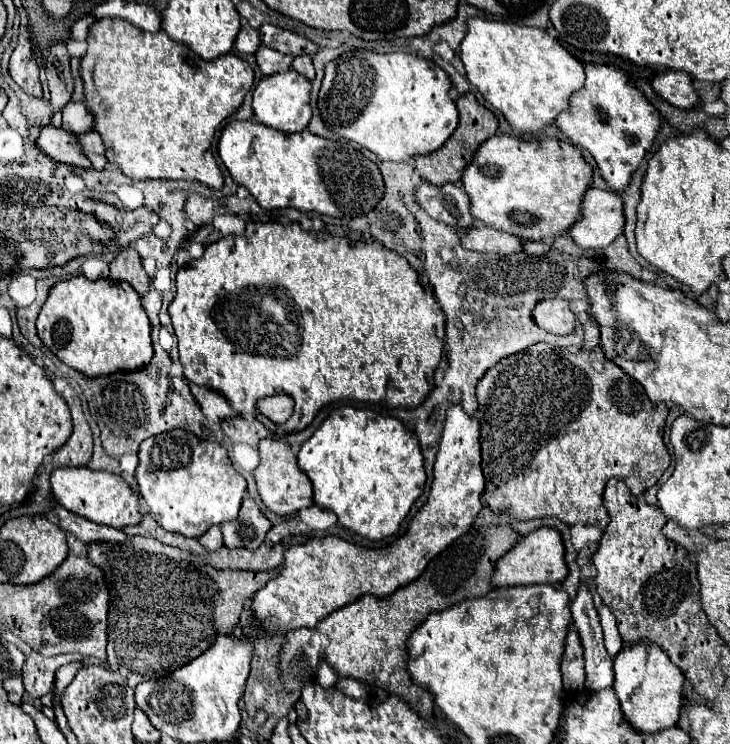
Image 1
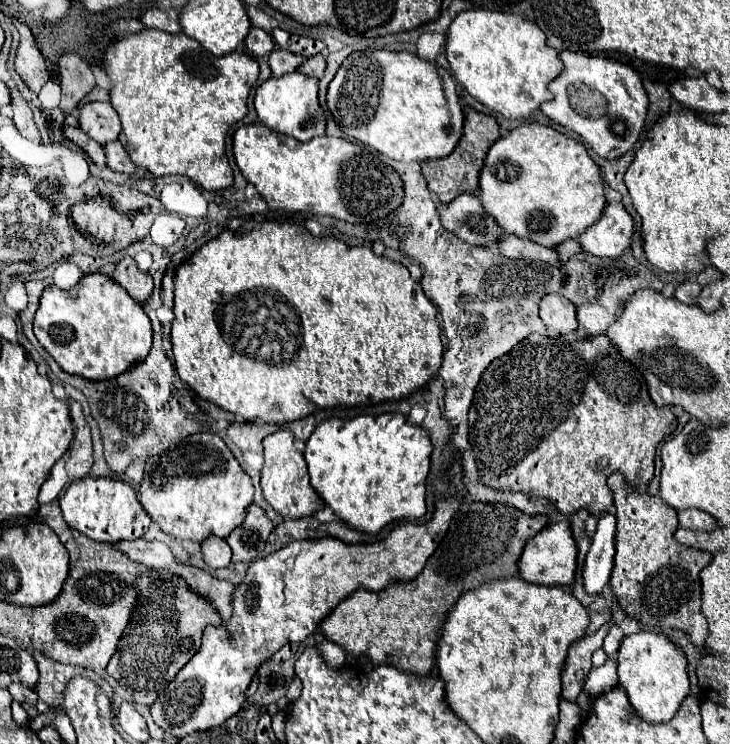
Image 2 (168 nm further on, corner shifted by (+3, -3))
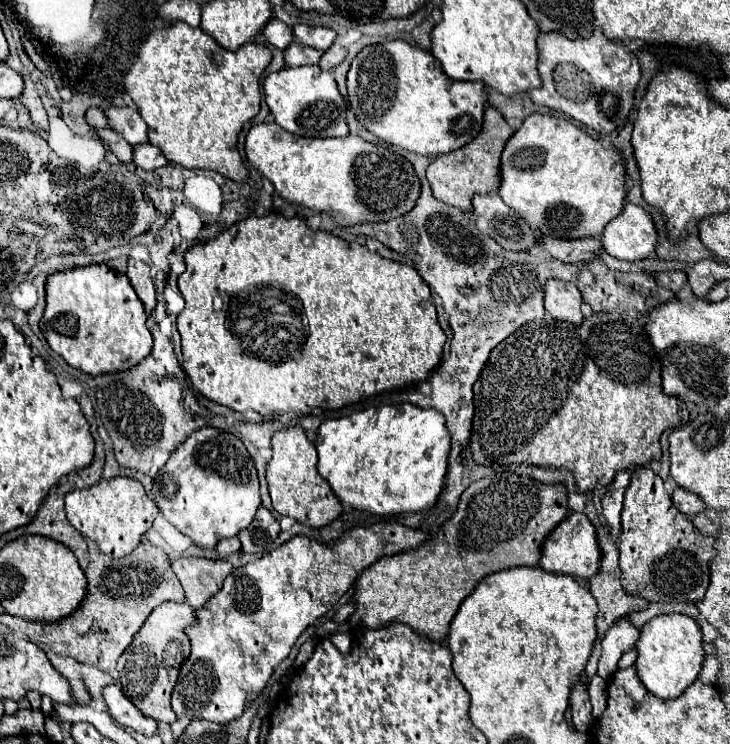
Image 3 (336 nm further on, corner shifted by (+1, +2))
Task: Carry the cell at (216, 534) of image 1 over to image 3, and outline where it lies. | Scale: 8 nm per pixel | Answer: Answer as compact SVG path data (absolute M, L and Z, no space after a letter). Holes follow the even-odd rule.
M223 538L223 540L217 544L215 550L217 550L219 554L223 554L223 556L229 556L229 554L241 550L241 542L239 542L237 538Z

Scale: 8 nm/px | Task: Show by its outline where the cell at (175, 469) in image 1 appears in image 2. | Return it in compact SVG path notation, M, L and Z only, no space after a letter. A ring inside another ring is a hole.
M197 433L175 445L169 445L169 449L165 449L161 455L147 459L143 483L139 489L139 503L165 533L177 539L203 541L209 535L225 539L245 519L245 509L249 503L253 503L253 483L219 435Z

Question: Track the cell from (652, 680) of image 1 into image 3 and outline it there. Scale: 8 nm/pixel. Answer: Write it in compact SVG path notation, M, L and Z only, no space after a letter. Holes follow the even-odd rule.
M659 614L651 618L641 628L641 638L637 644L639 656L635 662L637 674L645 688L659 696L661 700L677 698L687 686L691 686L703 668L705 652L703 652L703 636L697 620L687 614Z

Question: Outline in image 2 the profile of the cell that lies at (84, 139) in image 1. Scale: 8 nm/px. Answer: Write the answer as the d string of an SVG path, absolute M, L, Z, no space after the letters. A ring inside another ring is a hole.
M109 141L103 145L105 149L105 157L107 157L107 167L119 173L133 173L137 167L129 161L125 149L121 147L119 141Z

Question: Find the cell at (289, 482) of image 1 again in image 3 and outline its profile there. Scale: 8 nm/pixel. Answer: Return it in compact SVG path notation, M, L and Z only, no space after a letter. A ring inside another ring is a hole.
M301 426L279 430L271 438L273 458L267 464L267 482L273 508L281 516L293 516L299 524L323 528L341 516L343 508L331 486L317 472L317 450Z

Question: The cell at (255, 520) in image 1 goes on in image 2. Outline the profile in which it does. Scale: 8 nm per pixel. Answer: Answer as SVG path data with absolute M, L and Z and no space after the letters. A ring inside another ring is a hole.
M251 503L245 515L245 521L239 527L235 527L227 537L227 543L233 549L231 561L233 563L253 561L263 551L271 529L273 529L273 523L267 519L265 511L259 505Z

